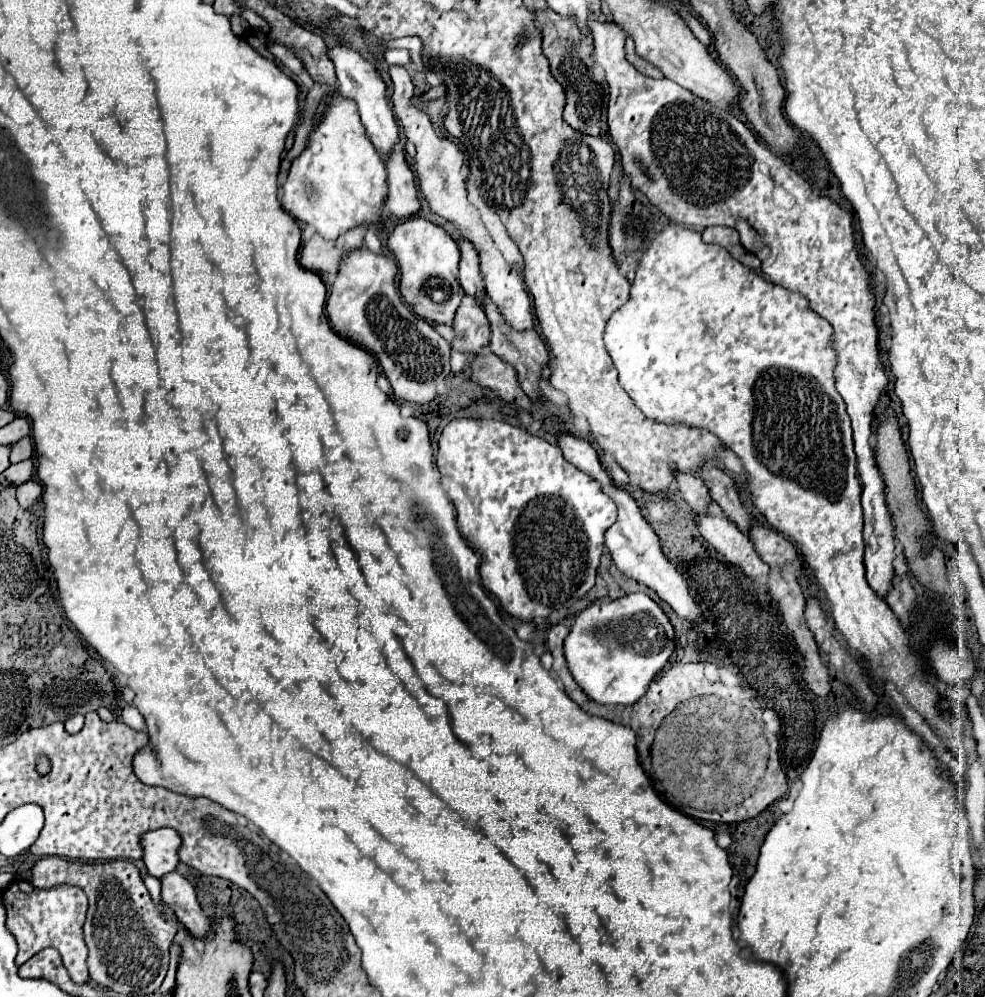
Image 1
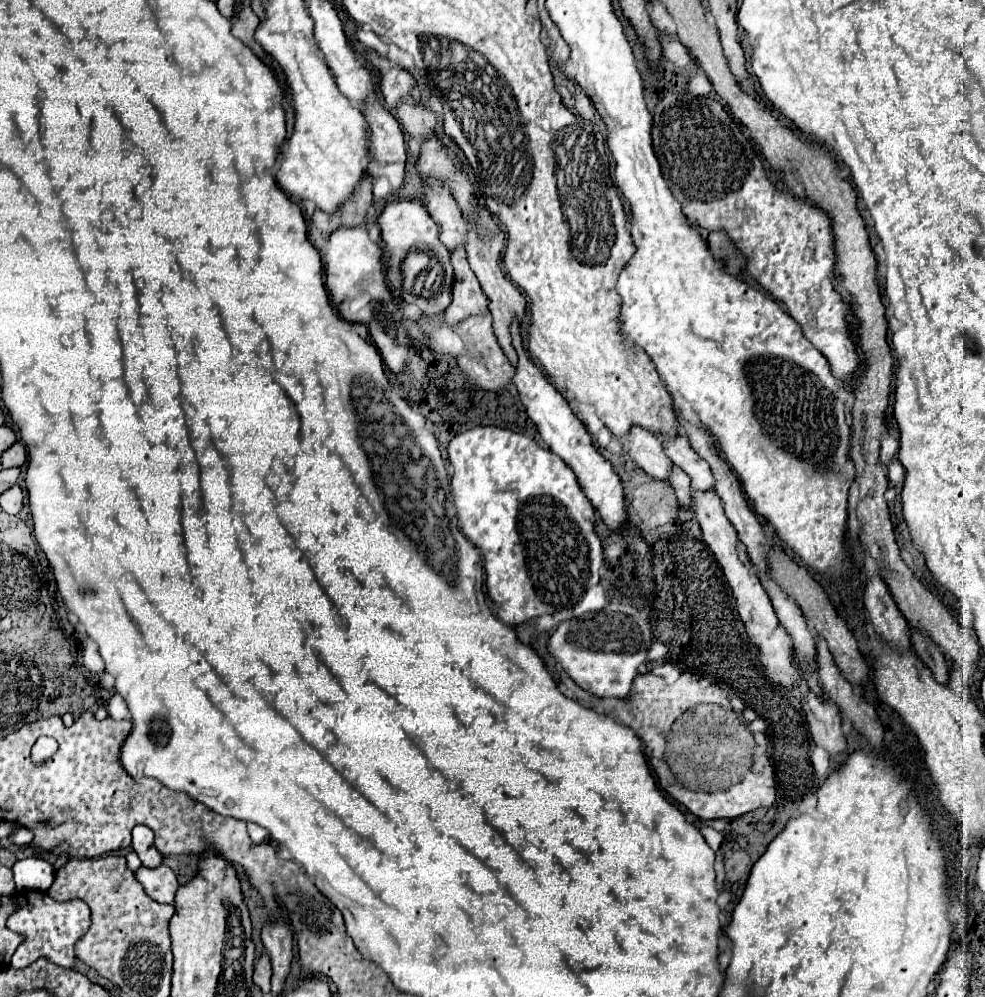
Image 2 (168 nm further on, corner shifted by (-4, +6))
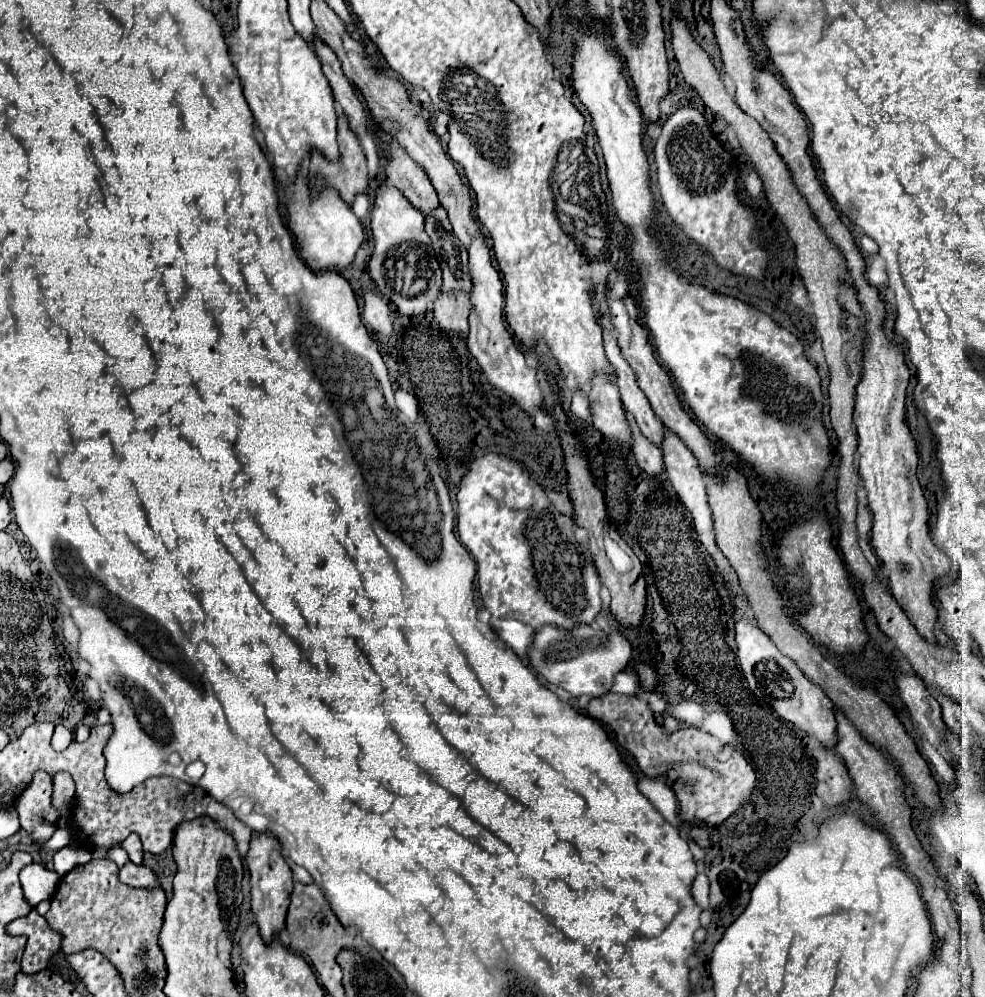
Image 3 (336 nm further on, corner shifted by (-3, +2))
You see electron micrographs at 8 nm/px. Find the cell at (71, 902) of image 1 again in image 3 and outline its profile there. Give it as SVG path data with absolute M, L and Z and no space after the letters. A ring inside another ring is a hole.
M31 909L29 915L11 921L7 925L7 933L25 935L29 939L21 959L23 973L35 973L45 969L49 961L61 951L61 933L49 929L49 923L37 913L37 909Z

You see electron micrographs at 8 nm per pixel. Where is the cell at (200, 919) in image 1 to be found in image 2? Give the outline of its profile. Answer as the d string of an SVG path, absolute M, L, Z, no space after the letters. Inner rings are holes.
M160 865L154 869L140 867L138 871L134 871L134 877L144 887L144 891L158 903L172 903L180 887L174 871L166 865Z

